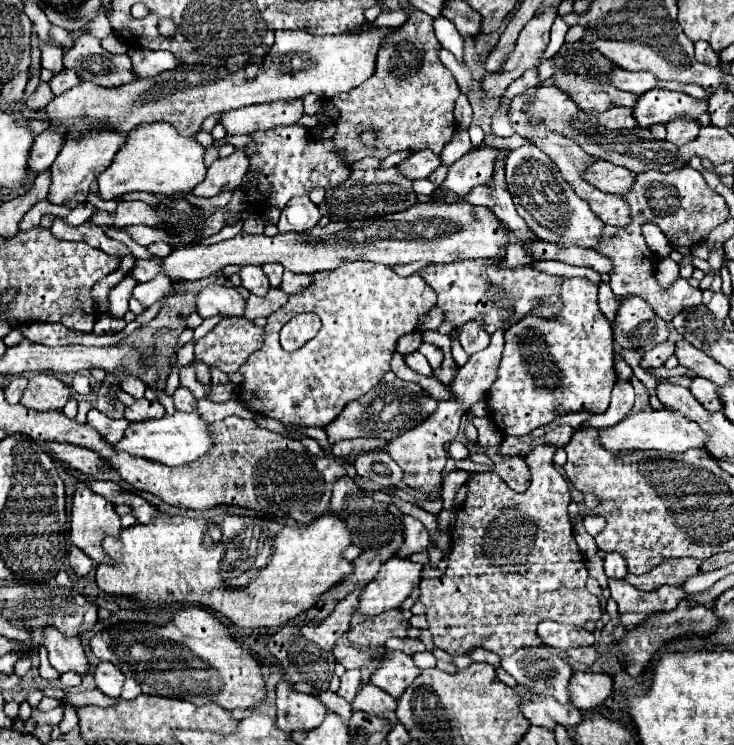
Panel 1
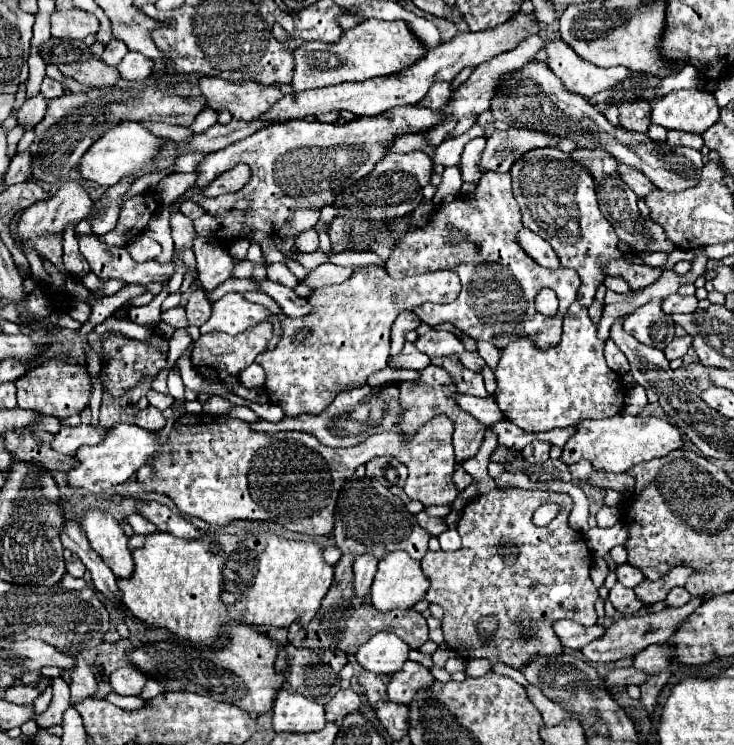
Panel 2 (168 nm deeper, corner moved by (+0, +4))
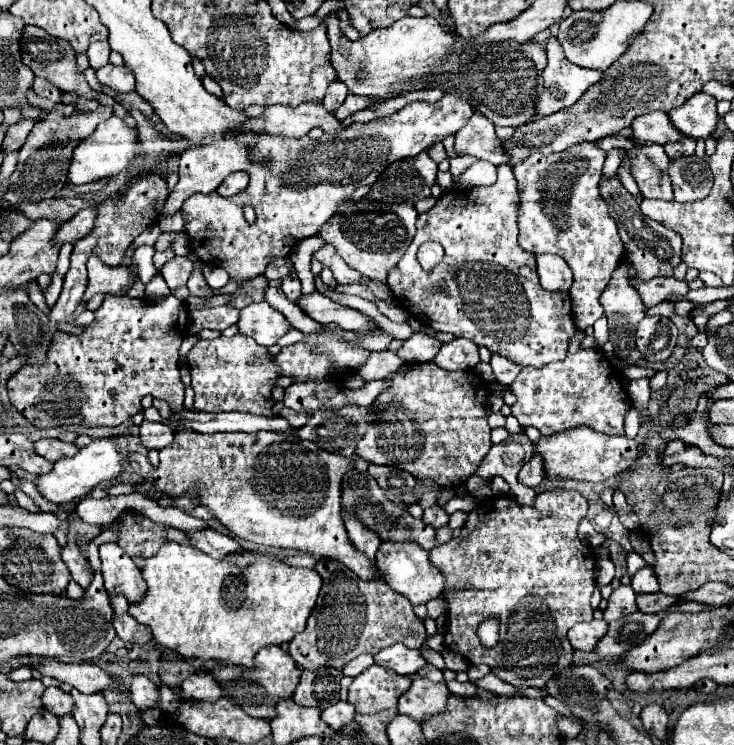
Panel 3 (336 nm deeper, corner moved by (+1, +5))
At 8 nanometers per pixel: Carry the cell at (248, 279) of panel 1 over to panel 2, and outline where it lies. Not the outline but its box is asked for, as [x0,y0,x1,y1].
[259,280,311,318]

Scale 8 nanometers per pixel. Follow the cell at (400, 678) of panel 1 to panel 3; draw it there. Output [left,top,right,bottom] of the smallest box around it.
[398,675,446,721]

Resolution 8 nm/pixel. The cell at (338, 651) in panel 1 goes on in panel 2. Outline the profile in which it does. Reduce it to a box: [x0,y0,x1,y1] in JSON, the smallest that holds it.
[355,632,411,674]

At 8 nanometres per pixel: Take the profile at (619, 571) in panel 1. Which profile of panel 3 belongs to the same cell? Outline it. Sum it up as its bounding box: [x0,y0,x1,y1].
[630,567,658,593]

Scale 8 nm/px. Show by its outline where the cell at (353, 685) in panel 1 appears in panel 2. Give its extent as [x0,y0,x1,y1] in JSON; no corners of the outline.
[325,688,361,726]

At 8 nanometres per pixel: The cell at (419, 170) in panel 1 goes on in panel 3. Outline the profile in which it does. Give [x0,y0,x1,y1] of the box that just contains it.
[454,113,510,165]

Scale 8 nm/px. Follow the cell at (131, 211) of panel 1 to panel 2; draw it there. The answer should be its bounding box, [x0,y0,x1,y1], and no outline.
[193,238,235,292]

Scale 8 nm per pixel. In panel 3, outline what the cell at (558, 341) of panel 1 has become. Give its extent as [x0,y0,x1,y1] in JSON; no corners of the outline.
[510,331,630,435]

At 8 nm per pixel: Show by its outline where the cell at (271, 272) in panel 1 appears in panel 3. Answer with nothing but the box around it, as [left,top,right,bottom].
[280,275,302,301]

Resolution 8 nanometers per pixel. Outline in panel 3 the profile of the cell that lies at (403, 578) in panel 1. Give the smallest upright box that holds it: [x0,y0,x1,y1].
[376,543,444,605]

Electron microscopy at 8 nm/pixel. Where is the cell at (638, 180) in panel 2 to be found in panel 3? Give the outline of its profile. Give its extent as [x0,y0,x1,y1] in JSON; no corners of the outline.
[626,143,674,199]

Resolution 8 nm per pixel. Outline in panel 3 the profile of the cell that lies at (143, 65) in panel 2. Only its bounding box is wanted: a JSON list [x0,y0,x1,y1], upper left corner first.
[96,65,134,93]

